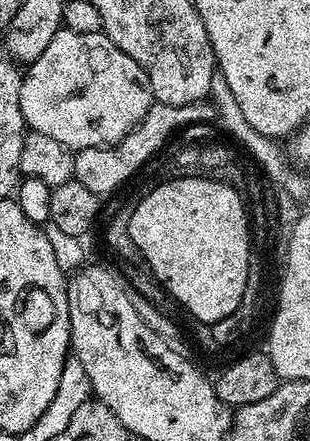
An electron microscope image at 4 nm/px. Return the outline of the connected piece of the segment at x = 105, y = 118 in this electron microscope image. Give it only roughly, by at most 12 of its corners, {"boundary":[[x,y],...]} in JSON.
{"boundary":[[65,27],[29,62],[20,111],[77,151],[152,104],[112,39]]}

